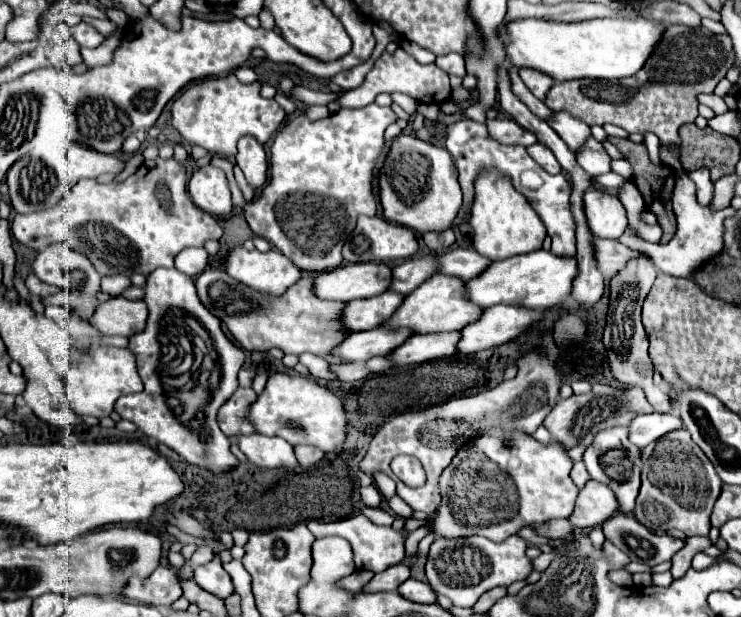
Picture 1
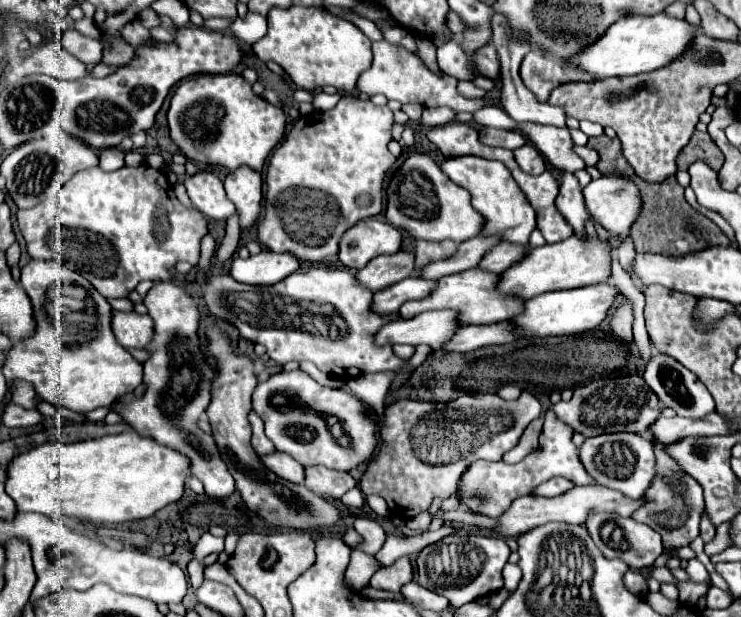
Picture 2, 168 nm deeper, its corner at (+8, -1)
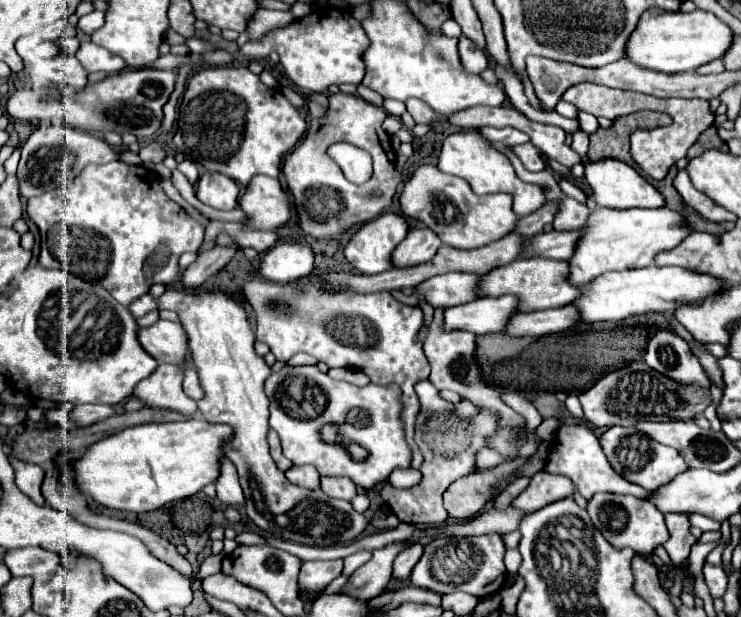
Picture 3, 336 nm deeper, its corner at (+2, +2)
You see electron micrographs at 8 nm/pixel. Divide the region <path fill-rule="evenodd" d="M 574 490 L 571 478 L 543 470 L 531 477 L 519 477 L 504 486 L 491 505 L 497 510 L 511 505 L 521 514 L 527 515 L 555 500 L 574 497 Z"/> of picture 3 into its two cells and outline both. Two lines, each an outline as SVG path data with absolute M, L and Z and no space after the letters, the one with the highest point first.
M543 470L531 476L529 486L512 501L511 506L521 514L532 514L555 500L574 497L574 490L571 478Z
M519 477L514 482L511 482L509 485L504 486L499 495L494 499L491 504L495 509L506 509L511 504L512 501L516 499L530 484L531 477Z

